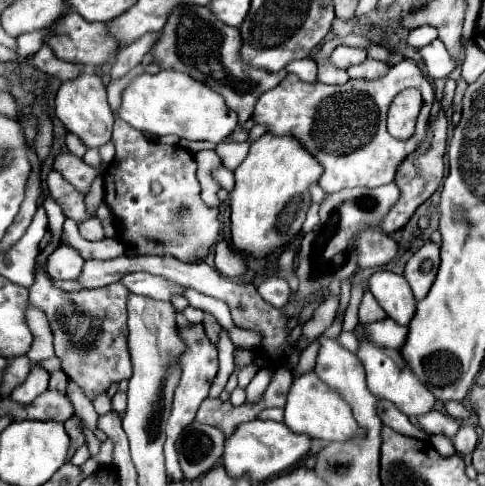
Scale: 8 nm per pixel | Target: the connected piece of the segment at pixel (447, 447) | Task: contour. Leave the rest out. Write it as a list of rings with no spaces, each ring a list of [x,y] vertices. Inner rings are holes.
[[[435,435],[435,437],[431,437],[431,443],[433,443],[433,447],[437,449],[439,455],[443,455],[443,457],[451,457],[451,455],[455,455],[455,447],[453,447],[453,443],[451,443],[449,437]]]

